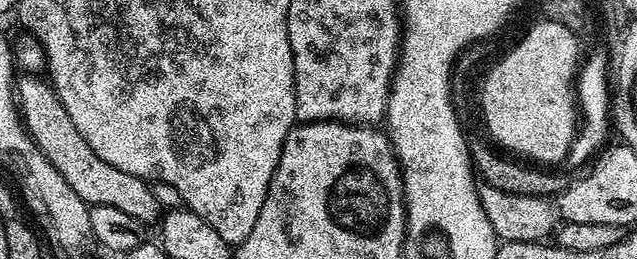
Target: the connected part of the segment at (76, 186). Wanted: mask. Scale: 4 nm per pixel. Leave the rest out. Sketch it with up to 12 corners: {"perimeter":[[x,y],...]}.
{"perimeter":[[42,76],[17,81],[36,147],[88,207],[160,220],[151,185],[81,139]]}

